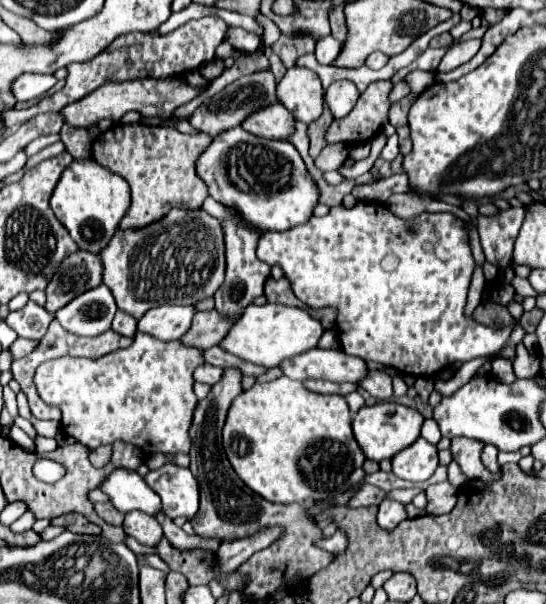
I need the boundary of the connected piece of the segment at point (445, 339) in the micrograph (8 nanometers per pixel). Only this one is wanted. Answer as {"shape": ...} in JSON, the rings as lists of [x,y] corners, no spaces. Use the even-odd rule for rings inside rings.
{"shape":[[[357,202],[353,208],[345,208],[343,204],[333,206],[327,216],[323,218],[311,218],[305,224],[299,224],[297,228],[289,228],[289,232],[265,232],[259,240],[257,256],[267,262],[269,266],[279,266],[283,270],[283,276],[291,282],[293,294],[307,304],[309,308],[335,308],[337,310],[337,332],[339,338],[343,338],[343,350],[351,356],[359,356],[365,362],[377,362],[387,364],[395,368],[401,374],[411,376],[435,376],[439,370],[445,370],[449,364],[455,362],[469,362],[475,358],[505,358],[509,362],[515,360],[515,344],[509,344],[509,336],[513,332],[513,326],[507,328],[489,328],[473,320],[473,316],[465,316],[465,304],[467,304],[467,292],[471,286],[471,274],[473,274],[473,256],[469,250],[467,240],[467,228],[465,224],[453,216],[451,212],[423,212],[417,214],[411,220],[403,220],[395,216],[387,206],[383,204],[369,204],[369,202]]]}

